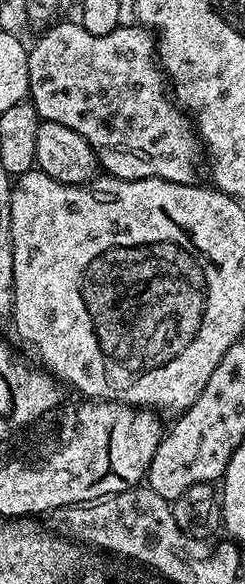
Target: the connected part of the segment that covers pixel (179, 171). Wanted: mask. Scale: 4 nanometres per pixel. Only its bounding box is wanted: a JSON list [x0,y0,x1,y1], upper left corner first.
[27,20,205,184]

